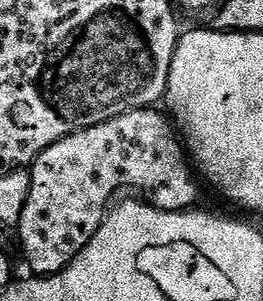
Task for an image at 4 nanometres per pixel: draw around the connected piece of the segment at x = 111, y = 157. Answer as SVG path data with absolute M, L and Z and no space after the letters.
M154 107L120 113L112 117L112 121L85 127L48 145L44 153L34 158L29 168L30 186L26 189L26 198L22 200L22 209L17 212L16 219L18 239L22 242L26 263L34 270L31 272L35 276L45 277L63 271L86 248L88 241L92 241L121 191L130 190L130 193L161 211L188 211L199 206L195 168L184 150L175 124L163 112L162 115Z

